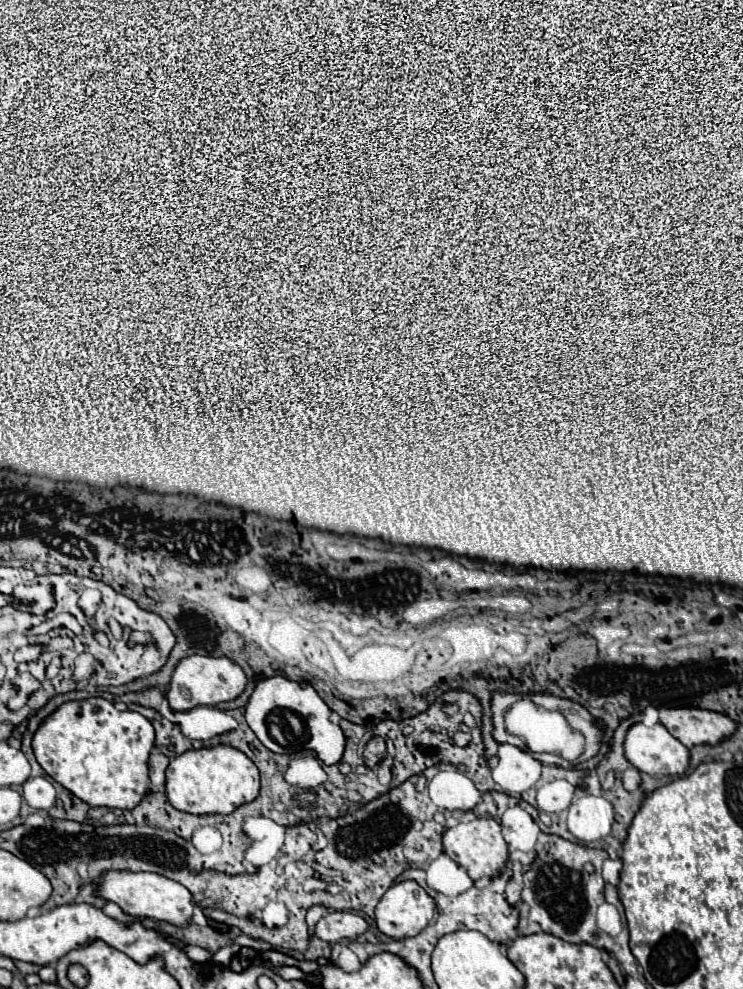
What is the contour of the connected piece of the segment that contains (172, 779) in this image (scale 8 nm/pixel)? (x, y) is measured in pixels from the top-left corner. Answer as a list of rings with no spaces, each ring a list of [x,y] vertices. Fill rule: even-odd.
[[[214,746],[188,750],[176,756],[166,770],[166,796],[176,810],[204,814],[232,814],[238,806],[256,800],[260,792],[260,776],[254,762],[232,746]]]

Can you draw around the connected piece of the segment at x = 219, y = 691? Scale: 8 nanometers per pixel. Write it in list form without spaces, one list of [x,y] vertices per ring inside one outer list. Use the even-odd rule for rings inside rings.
[[[188,656],[178,662],[170,690],[166,694],[174,710],[186,712],[196,706],[216,706],[220,702],[230,702],[238,698],[246,688],[246,676],[238,664],[228,658],[210,658],[210,656]]]

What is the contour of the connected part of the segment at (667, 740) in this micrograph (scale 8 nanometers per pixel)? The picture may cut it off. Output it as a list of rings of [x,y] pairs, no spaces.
[[[634,724],[624,742],[626,758],[632,766],[636,766],[640,772],[646,772],[650,776],[682,776],[686,768],[690,766],[690,750],[682,746],[664,726],[648,728],[644,724]]]

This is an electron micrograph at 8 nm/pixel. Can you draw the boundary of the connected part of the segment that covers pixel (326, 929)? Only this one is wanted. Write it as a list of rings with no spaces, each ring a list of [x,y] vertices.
[[[326,912],[316,924],[316,936],[326,942],[346,942],[354,940],[358,934],[366,932],[368,924],[362,916],[352,912]]]

